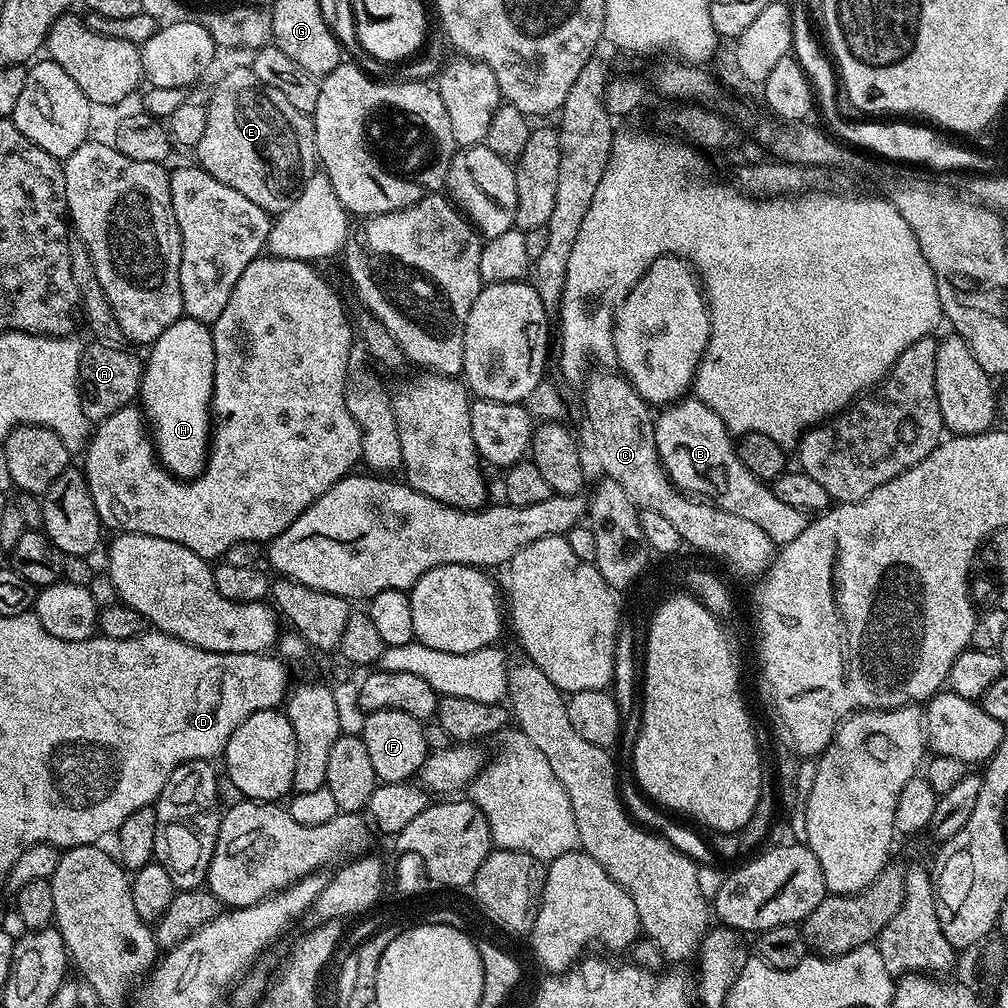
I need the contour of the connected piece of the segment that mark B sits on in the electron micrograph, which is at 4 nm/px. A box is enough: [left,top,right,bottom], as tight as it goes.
[655,398,809,546]

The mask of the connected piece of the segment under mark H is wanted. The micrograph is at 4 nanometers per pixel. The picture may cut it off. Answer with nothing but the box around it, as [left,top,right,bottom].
[139,318,216,480]

